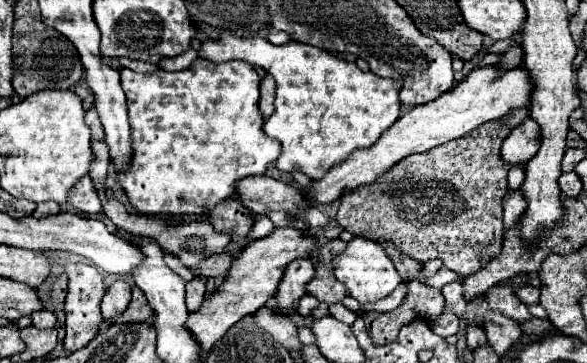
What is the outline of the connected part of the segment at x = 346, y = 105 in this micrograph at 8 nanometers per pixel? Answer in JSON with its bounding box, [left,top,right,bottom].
[199,33,401,179]

